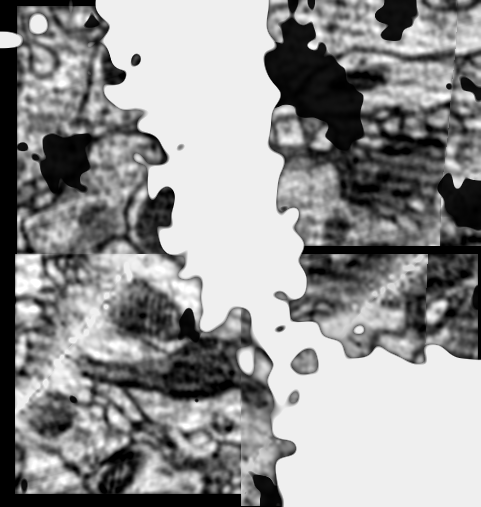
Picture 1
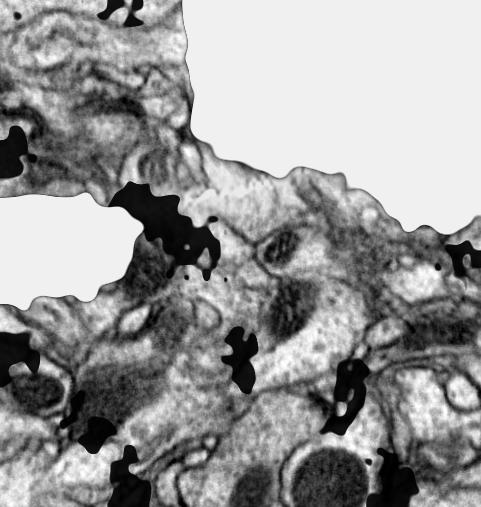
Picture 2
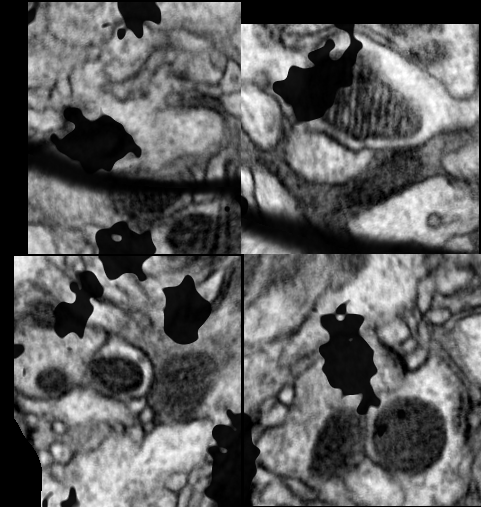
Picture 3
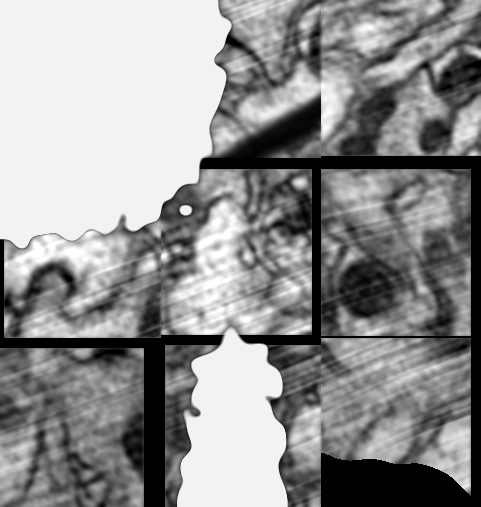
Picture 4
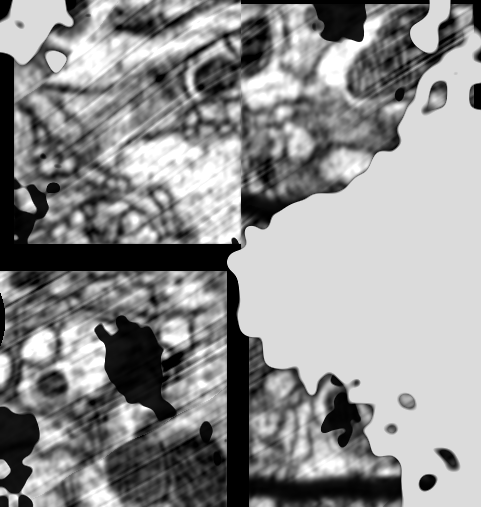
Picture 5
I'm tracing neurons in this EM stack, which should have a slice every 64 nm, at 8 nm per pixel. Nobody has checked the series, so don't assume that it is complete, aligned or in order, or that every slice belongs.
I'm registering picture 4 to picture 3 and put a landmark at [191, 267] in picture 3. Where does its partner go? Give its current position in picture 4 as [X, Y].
[394, 298]

